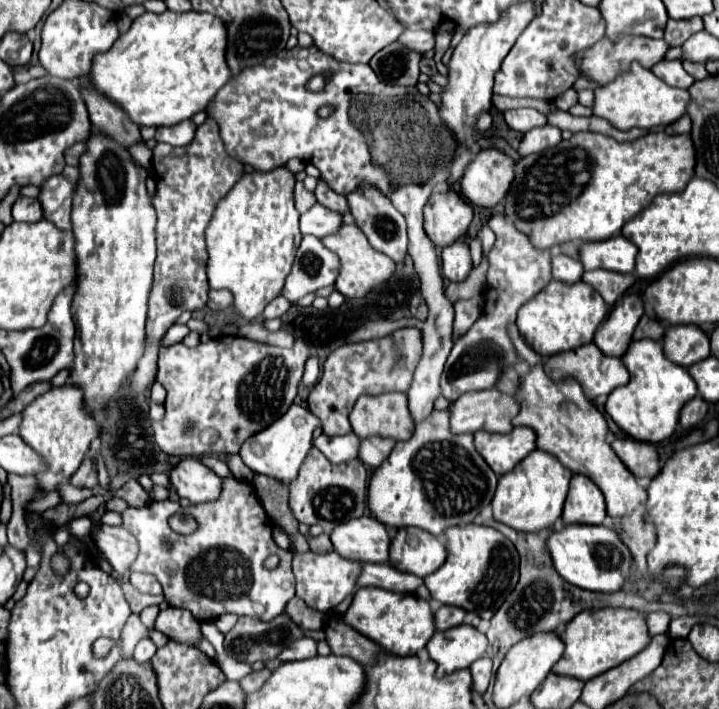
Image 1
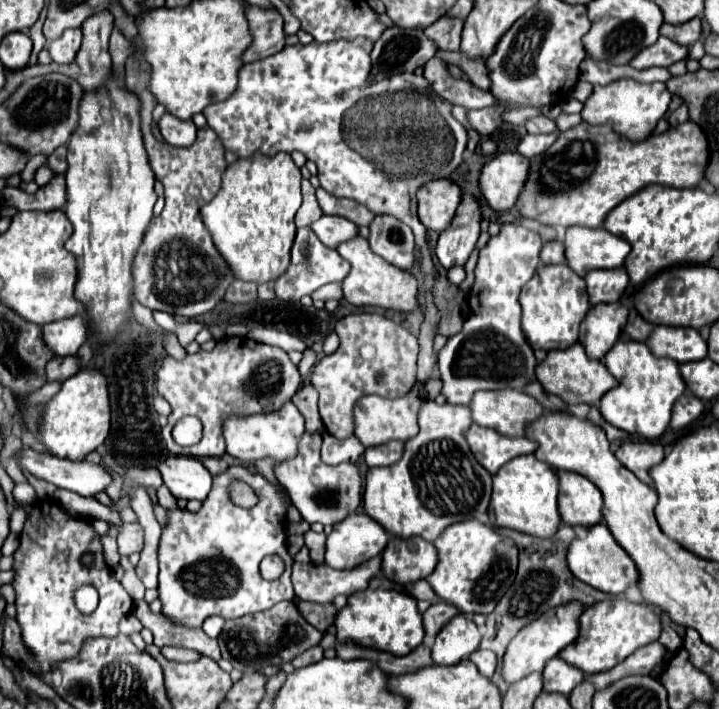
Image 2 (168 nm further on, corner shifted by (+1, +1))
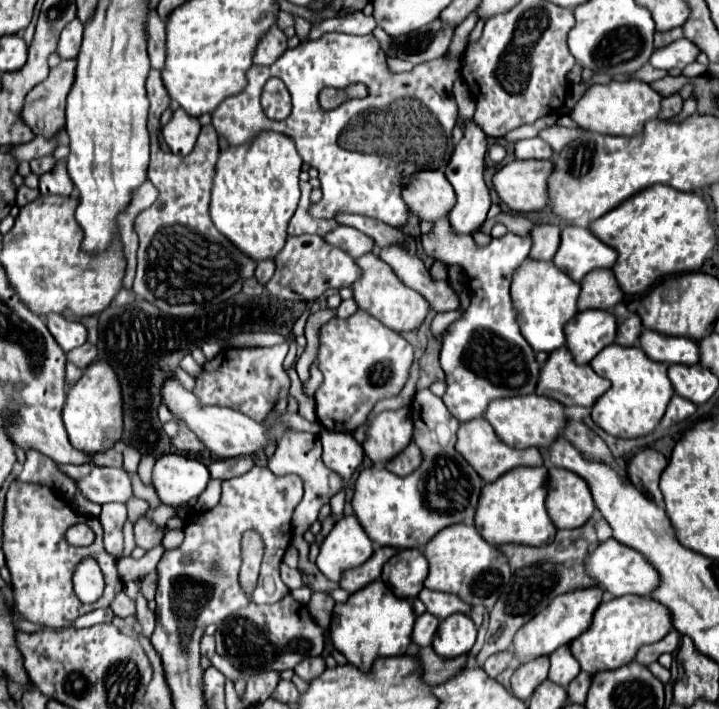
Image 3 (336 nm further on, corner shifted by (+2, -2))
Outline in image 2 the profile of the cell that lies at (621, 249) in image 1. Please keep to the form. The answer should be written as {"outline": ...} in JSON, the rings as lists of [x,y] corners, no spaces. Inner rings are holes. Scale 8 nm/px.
{"outline":[[[571,226],[565,234],[567,266],[581,278],[595,268],[623,266],[629,250],[631,246],[623,238],[607,232],[605,228],[587,230],[581,226]]]}

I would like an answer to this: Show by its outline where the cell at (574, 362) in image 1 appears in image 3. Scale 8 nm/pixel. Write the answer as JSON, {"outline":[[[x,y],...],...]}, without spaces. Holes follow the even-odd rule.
{"outline":[[[562,347],[554,353],[548,355],[542,371],[540,371],[540,379],[538,379],[538,387],[536,387],[536,395],[542,397],[550,397],[566,407],[572,405],[582,405],[582,407],[592,407],[596,403],[598,397],[602,397],[610,387],[610,381],[606,381],[604,377],[596,375],[594,369],[590,365],[578,365],[570,353],[570,349]]]}

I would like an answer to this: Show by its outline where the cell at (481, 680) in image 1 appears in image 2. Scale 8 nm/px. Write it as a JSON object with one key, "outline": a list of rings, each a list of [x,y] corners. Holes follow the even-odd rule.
{"outline":[[[477,650],[477,652],[473,652],[471,656],[469,656],[469,660],[473,660],[475,664],[477,664],[477,668],[479,668],[479,672],[483,674],[483,676],[487,676],[487,678],[491,678],[493,676],[493,672],[495,672],[495,666],[497,666],[497,656],[491,652],[491,650]]]}

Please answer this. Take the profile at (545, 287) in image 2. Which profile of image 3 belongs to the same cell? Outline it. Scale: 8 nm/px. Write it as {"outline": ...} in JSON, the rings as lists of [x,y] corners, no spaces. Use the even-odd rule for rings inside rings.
{"outline":[[[526,259],[522,263],[522,269],[514,273],[510,293],[514,309],[518,311],[520,331],[536,353],[538,351],[550,353],[566,345],[564,327],[578,313],[576,303],[580,295],[580,285],[576,281],[572,281],[566,273],[562,273],[552,261]]]}

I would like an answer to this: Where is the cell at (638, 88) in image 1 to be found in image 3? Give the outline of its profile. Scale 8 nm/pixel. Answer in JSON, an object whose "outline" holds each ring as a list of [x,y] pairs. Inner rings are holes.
{"outline":[[[630,79],[624,83],[610,81],[606,85],[592,85],[584,93],[584,97],[576,103],[576,107],[570,111],[570,117],[578,123],[578,127],[586,131],[632,137],[636,133],[642,133],[644,123],[656,119],[660,109],[662,109],[662,95],[656,93],[648,83],[640,79]]]}

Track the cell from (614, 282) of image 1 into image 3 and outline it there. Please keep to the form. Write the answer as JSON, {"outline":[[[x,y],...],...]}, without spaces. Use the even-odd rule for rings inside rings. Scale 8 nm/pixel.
{"outline":[[[594,269],[580,283],[580,299],[578,309],[608,309],[622,301],[624,293],[618,287],[618,281],[612,269]]]}

